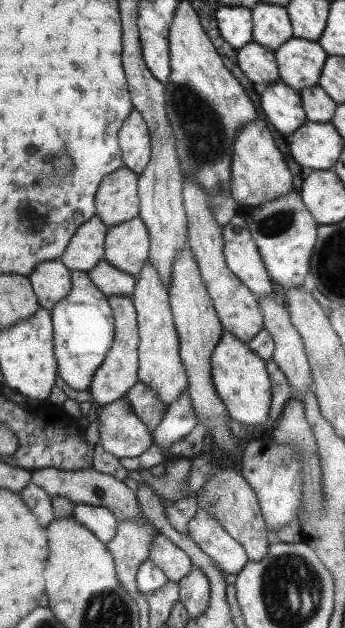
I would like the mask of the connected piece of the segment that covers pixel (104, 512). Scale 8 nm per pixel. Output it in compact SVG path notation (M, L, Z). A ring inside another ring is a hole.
M76 504L71 518L87 526L101 541L109 543L118 533L119 519L103 506Z

